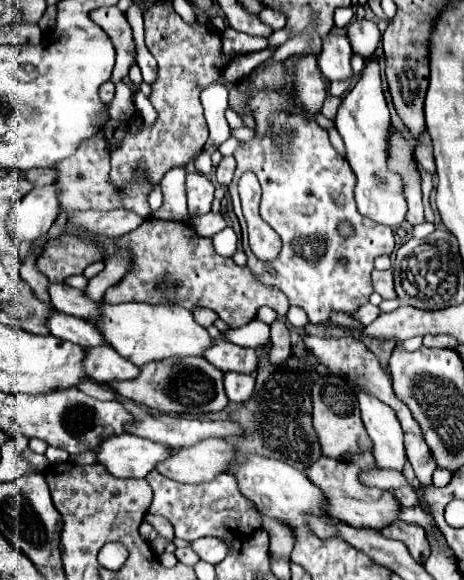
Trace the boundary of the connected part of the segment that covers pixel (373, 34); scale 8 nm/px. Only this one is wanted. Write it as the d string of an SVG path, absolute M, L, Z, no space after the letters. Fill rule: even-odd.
M365 18L363 20L353 20L347 26L347 36L351 40L353 54L361 56L367 62L375 56L377 44L381 40L381 34L379 34L379 28L377 28L375 22L369 22Z

